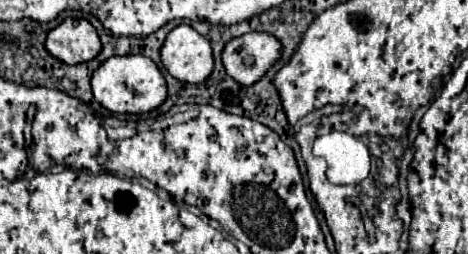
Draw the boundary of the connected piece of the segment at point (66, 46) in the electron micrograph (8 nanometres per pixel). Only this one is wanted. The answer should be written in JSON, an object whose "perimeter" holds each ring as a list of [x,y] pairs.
{"perimeter":[[[64,18],[48,32],[46,50],[66,64],[80,64],[92,60],[102,50],[102,44],[88,20]]]}

